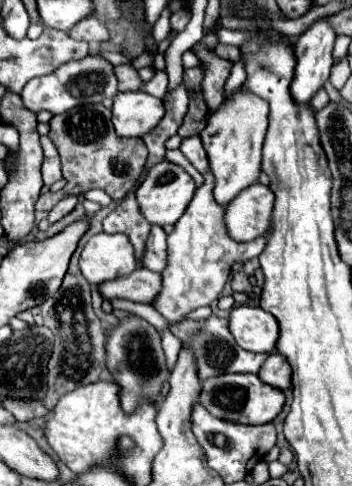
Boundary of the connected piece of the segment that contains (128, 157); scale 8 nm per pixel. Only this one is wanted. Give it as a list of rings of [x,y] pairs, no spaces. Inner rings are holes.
[[[84,104],[64,114],[52,116],[48,138],[52,138],[62,158],[62,174],[66,186],[54,194],[40,194],[36,202],[36,210],[40,212],[50,212],[62,198],[82,196],[92,188],[100,188],[112,200],[120,202],[128,190],[132,190],[148,158],[148,150],[142,138],[120,138],[116,134],[110,120],[110,110],[102,104]]]

